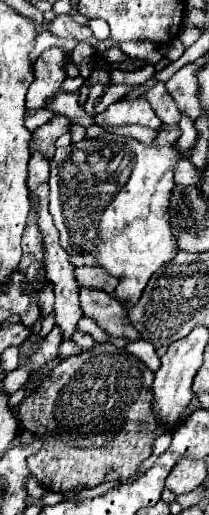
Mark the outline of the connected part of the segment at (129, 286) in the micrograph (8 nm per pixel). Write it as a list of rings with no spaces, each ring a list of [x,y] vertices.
[[[160,127],[158,129],[158,139],[152,147],[146,147],[142,143],[138,143],[132,137],[120,137],[120,135],[110,135],[104,139],[82,139],[78,145],[68,145],[62,149],[56,149],[54,161],[50,161],[50,215],[54,219],[54,225],[60,233],[60,245],[66,249],[68,257],[72,259],[74,265],[96,265],[106,269],[110,275],[118,277],[118,285],[116,285],[116,299],[122,301],[124,305],[132,307],[138,303],[138,299],[142,297],[142,291],[148,283],[148,279],[164,265],[168,263],[174,255],[176,255],[176,239],[172,235],[172,229],[168,225],[168,199],[174,187],[174,163],[178,161],[178,155],[174,153],[174,145],[176,139],[180,137],[180,127]]]

